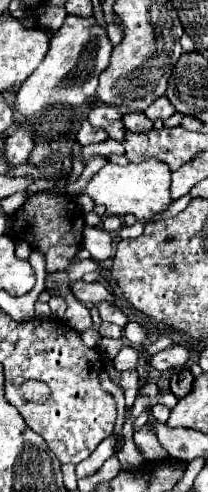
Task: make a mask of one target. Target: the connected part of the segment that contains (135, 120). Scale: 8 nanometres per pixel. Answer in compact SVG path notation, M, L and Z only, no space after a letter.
M135 112L135 114L125 116L125 128L129 132L149 132L149 130L153 130L153 122L145 114Z

